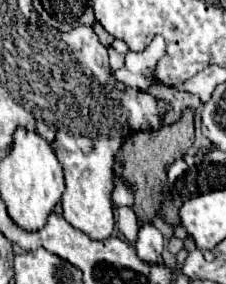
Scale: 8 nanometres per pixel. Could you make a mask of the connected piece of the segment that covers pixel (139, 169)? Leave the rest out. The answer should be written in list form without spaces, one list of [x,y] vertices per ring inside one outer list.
[[[185,108],[183,116],[169,124],[161,126],[159,130],[139,130],[133,132],[121,146],[121,150],[115,156],[115,174],[119,178],[125,178],[133,188],[135,188],[135,204],[133,210],[139,218],[139,224],[151,222],[153,216],[159,212],[161,202],[163,202],[163,184],[167,178],[167,166],[181,158],[185,150],[191,148],[193,144],[193,108]]]

